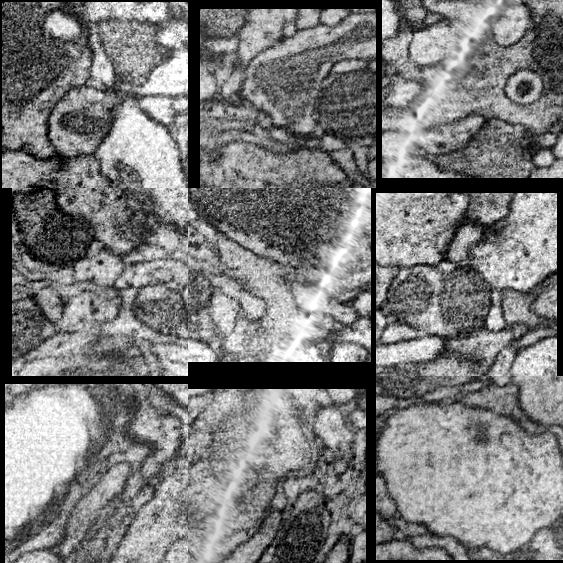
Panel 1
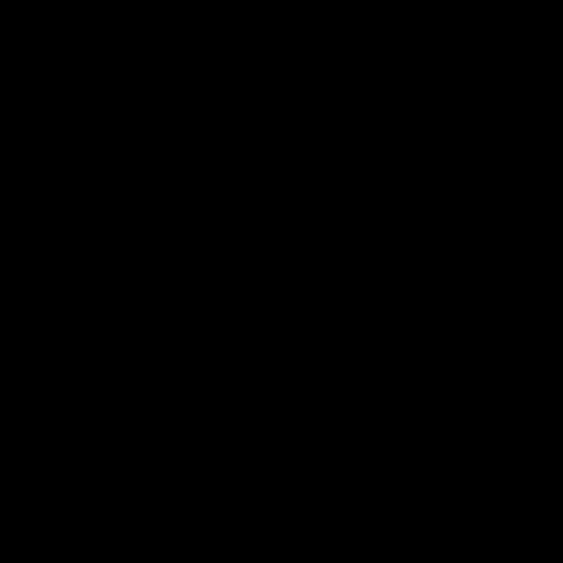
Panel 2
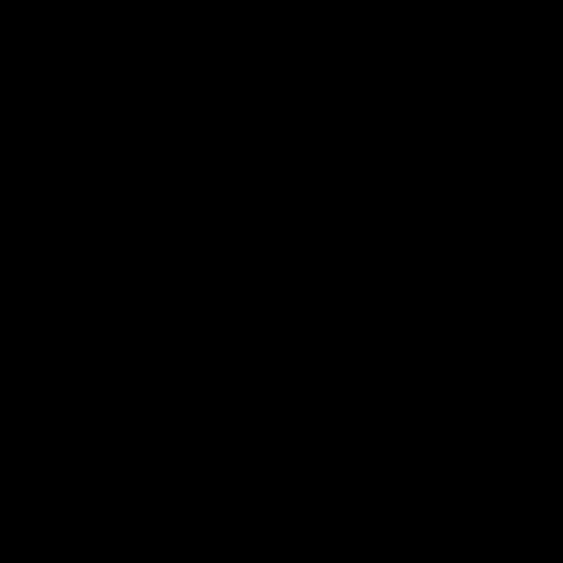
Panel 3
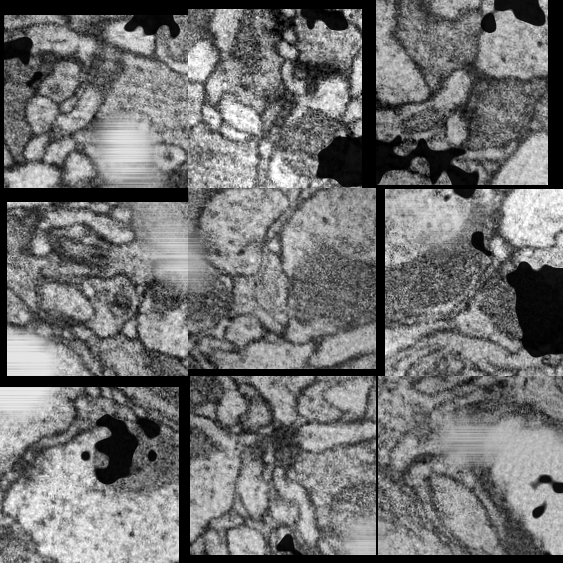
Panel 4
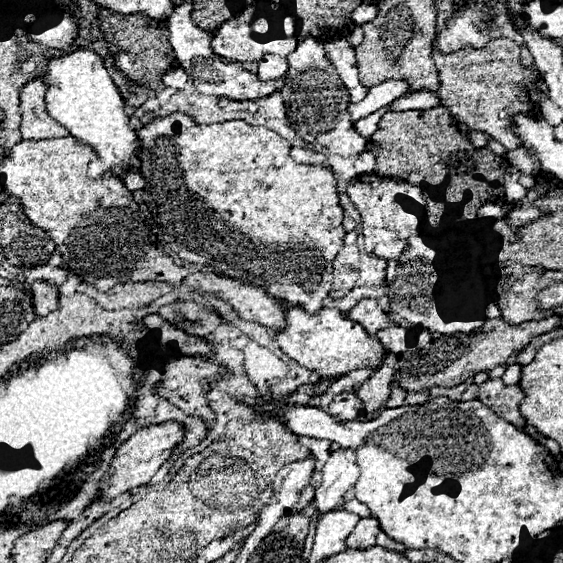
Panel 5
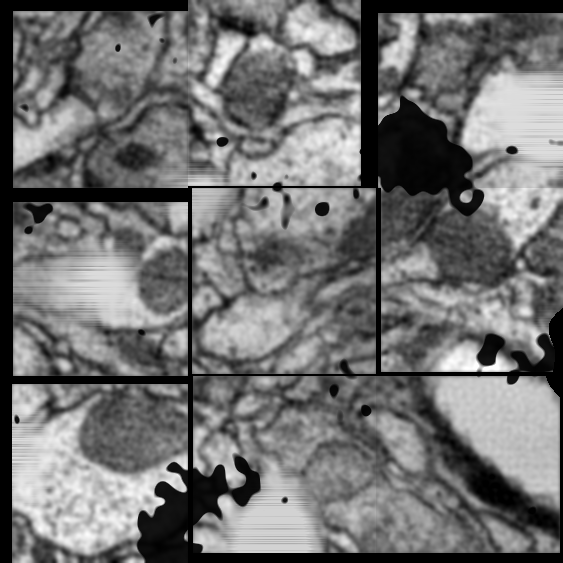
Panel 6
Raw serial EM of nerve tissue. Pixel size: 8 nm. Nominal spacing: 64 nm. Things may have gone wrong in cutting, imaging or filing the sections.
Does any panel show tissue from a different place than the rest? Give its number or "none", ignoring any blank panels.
none

